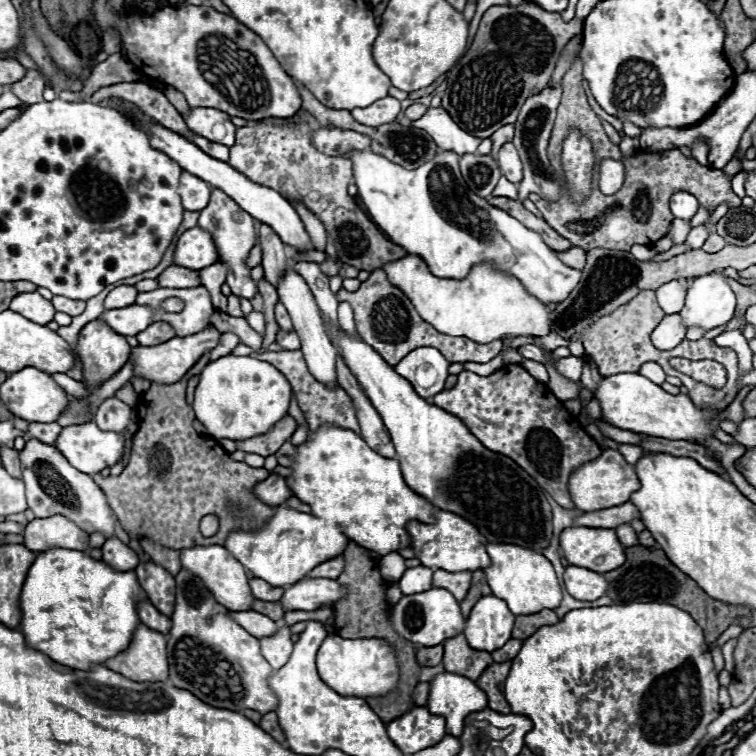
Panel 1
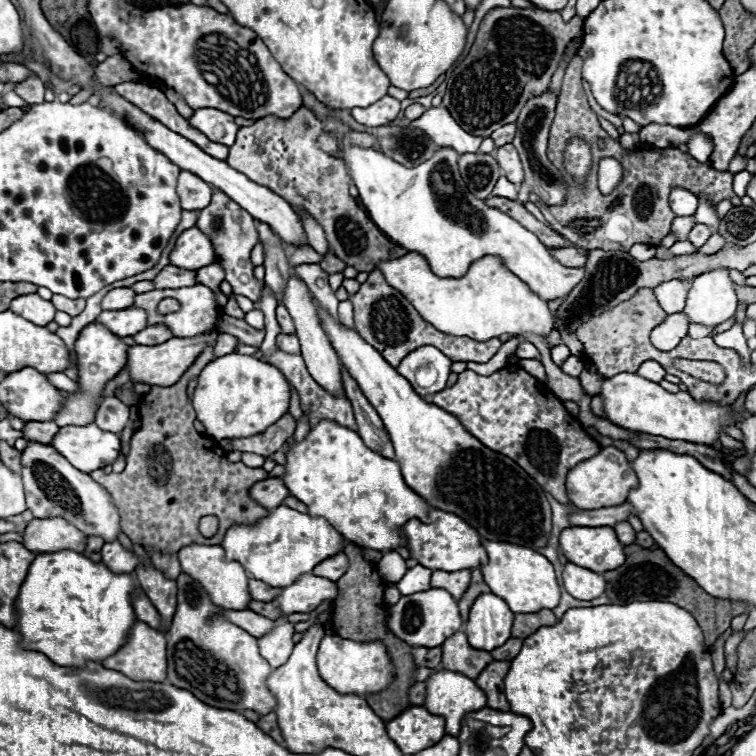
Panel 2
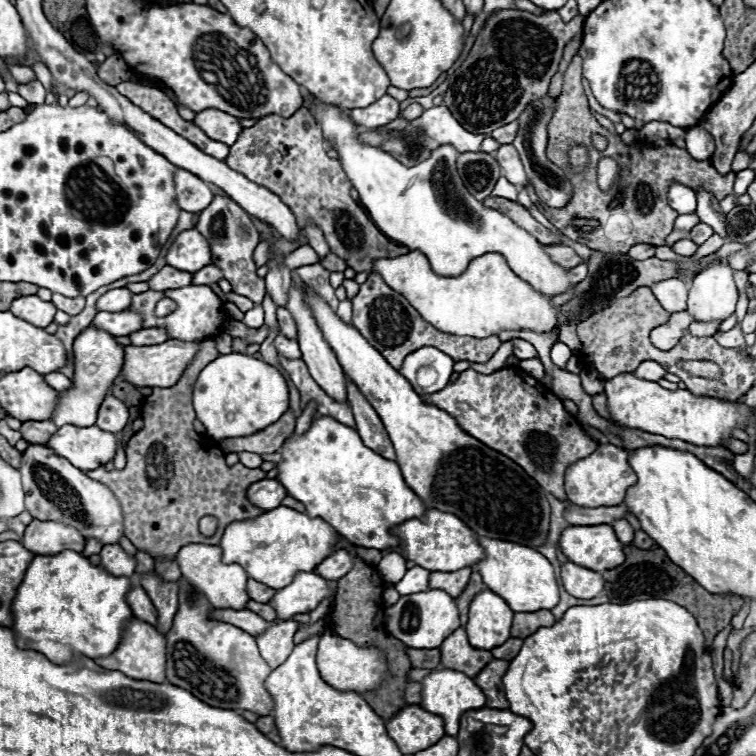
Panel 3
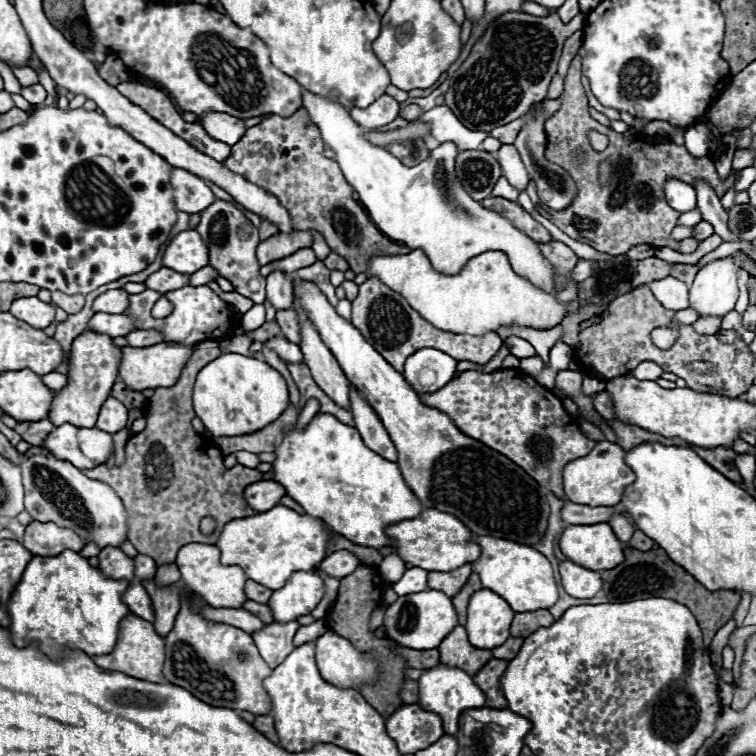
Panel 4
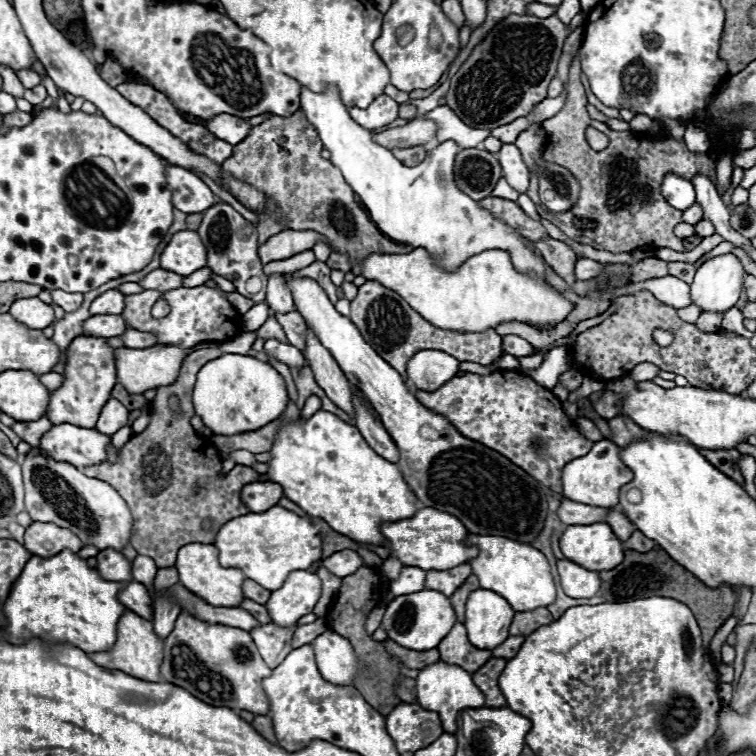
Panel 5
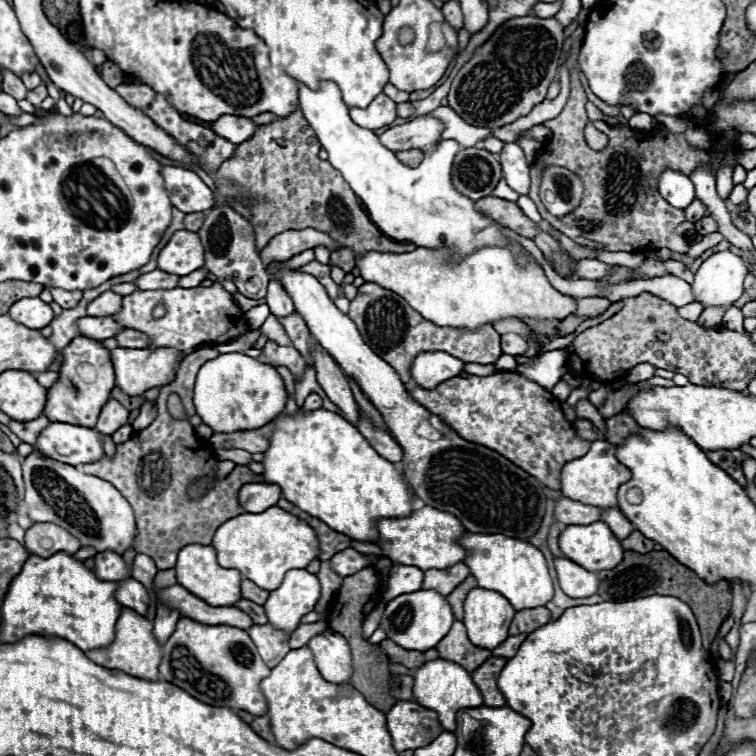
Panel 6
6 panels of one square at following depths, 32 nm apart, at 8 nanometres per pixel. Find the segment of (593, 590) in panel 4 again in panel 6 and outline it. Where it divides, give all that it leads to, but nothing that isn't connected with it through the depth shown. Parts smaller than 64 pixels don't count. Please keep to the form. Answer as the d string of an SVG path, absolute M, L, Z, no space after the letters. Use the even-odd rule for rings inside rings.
M556 558L554 566L558 572L558 582L568 596L588 596L590 598L596 594L598 584L600 584L596 572L588 572L568 558Z

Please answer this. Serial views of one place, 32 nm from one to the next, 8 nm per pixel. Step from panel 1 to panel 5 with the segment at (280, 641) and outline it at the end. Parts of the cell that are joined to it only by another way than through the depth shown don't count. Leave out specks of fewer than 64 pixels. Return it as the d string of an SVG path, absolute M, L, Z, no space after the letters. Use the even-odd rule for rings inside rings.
M262 624L260 628L254 628L250 634L254 638L254 644L258 646L258 652L266 660L270 668L276 668L288 652L292 652L292 634L296 626L278 626L278 624Z

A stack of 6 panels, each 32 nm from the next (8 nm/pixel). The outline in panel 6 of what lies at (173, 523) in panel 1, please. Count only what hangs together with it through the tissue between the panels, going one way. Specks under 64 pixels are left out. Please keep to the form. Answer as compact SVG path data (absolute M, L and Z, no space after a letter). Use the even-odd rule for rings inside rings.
M204 344L196 352L188 354L178 368L176 380L160 388L160 394L156 398L158 414L154 422L142 432L132 434L128 442L120 444L112 460L102 458L94 464L78 466L80 472L98 476L110 482L130 502L136 518L136 536L132 546L136 552L148 554L150 558L154 558L160 570L174 568L180 548L188 544L210 544L220 524L244 514L246 510L238 502L238 490L244 484L252 482L256 476L248 466L236 466L226 478L212 482L204 496L200 498L188 496L188 486L194 480L202 476L214 476L218 468L218 458L212 450L210 454L208 450L200 450L204 442L196 436L192 424L188 420L174 420L168 414L166 400L170 394L178 394L186 416L194 416L196 412L192 406L192 388L194 388L196 374L204 362L216 356L220 356L220 352L216 350L214 344Z

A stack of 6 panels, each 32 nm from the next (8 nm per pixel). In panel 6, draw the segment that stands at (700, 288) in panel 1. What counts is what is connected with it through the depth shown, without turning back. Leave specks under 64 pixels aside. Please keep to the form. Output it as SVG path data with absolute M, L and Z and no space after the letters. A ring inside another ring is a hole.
M732 252L712 254L702 262L692 282L696 302L704 308L730 308L744 292L744 278L748 270L740 256Z

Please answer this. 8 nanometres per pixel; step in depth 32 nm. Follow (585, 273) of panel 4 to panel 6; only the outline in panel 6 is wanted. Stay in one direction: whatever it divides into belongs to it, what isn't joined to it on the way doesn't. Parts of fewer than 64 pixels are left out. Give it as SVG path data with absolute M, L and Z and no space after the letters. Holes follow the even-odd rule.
M584 258L584 260L578 260L576 274L578 274L578 278L598 280L600 276L608 274L608 268L612 268L612 266L608 266L604 262L598 262L598 260L592 260L592 258Z

